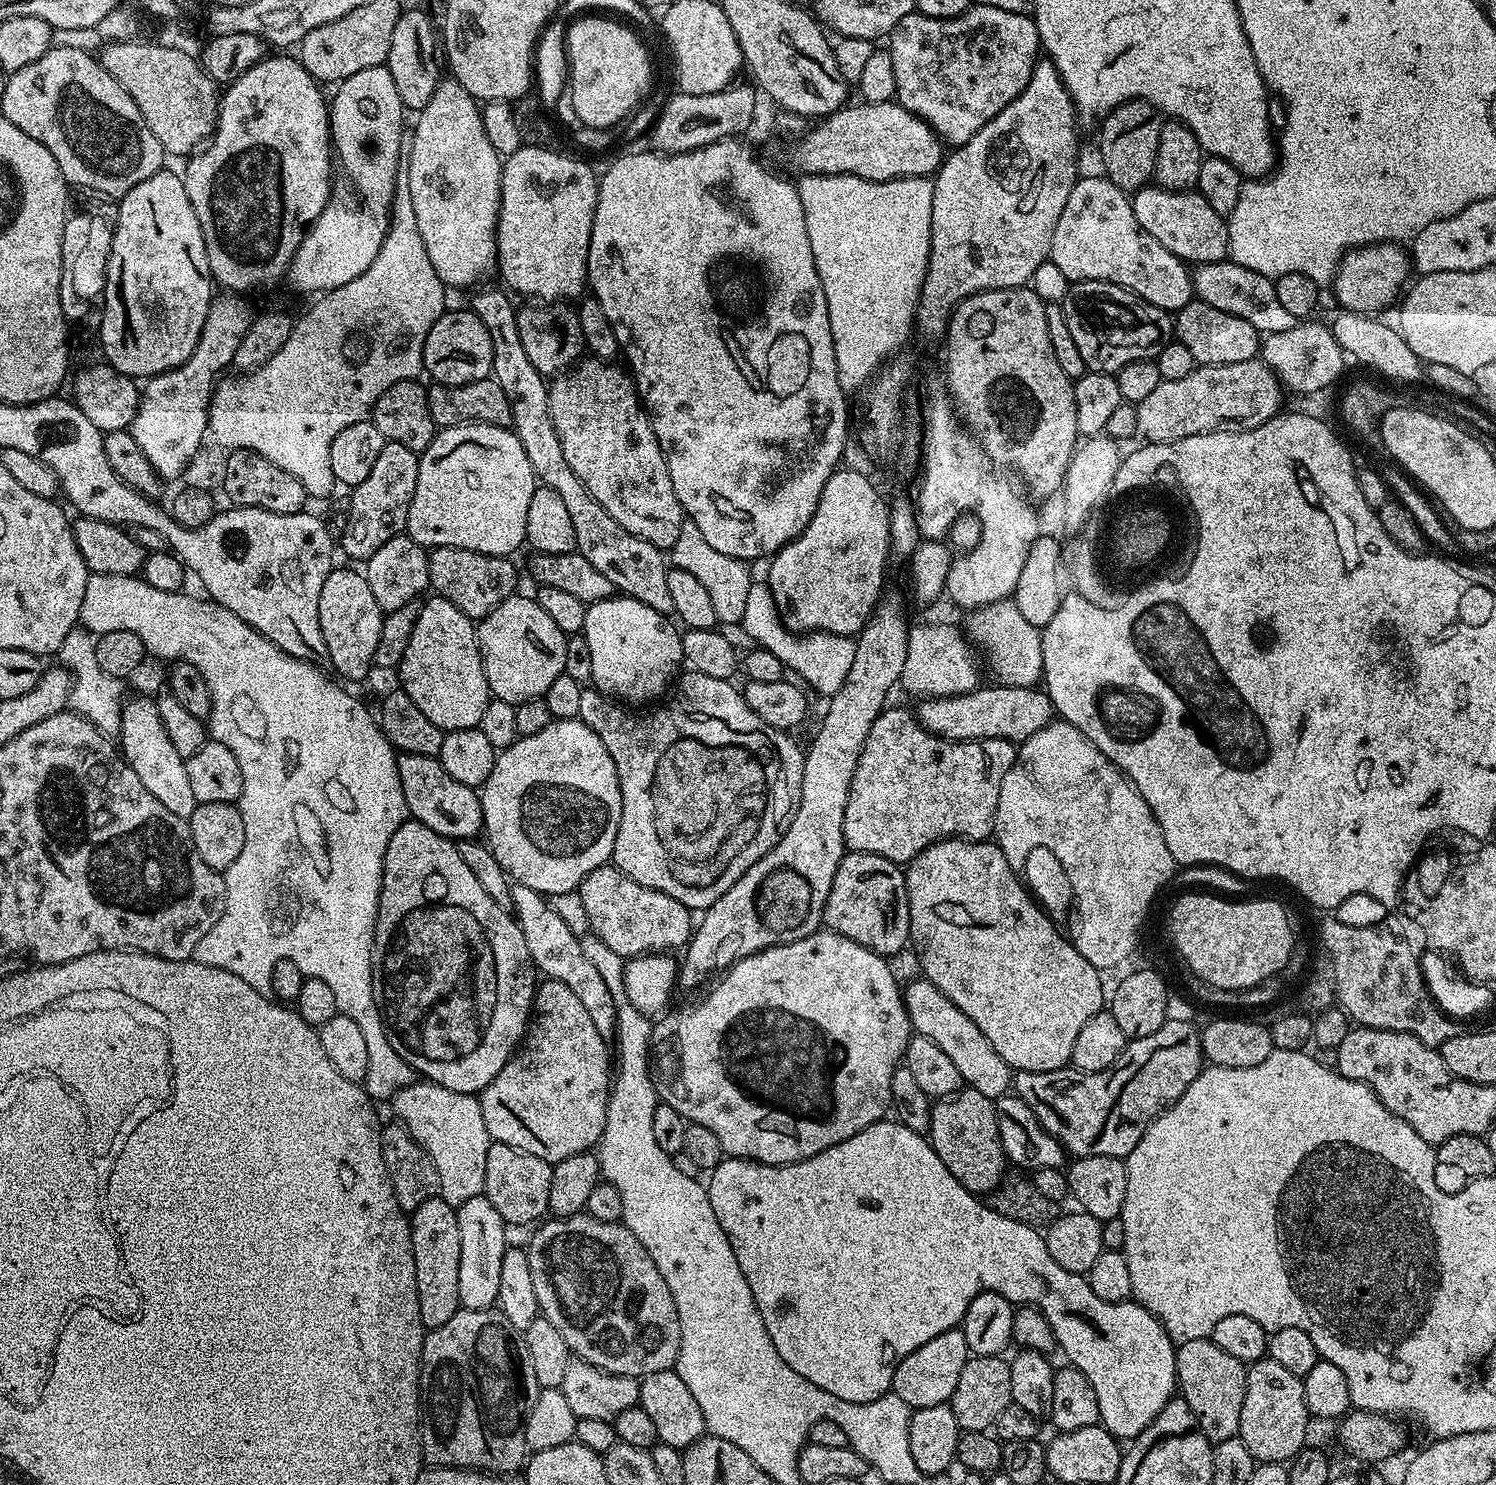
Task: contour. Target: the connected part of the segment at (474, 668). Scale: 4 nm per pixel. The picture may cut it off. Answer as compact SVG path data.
M433 595L431 599L421 603L414 634L410 634L410 646L406 646L406 654L398 669L399 687L408 695L410 702L414 702L414 706L418 706L418 710L422 710L422 714L426 714L426 718L430 718L434 726L444 729L445 733L475 728L482 722L482 713L490 699L480 643L476 641L477 625L469 616L462 614L458 606L446 602L441 596Z

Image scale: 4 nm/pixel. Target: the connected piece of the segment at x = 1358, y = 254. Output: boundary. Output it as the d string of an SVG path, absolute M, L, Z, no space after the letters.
M1385 242L1366 244L1363 248L1345 251L1344 258L1340 262L1340 267L1336 269L1334 277L1337 300L1335 303L1341 308L1348 308L1351 312L1365 314L1379 313L1379 308L1388 308L1392 303L1393 307L1402 289L1409 283L1410 256L1405 249L1403 252L1400 248L1403 247L1399 243Z

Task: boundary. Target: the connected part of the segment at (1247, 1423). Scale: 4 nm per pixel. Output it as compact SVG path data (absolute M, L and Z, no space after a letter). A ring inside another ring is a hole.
M1267 1358L1256 1361L1248 1368L1238 1439L1244 1443L1246 1450L1250 1450L1253 1461L1262 1464L1291 1461L1305 1447L1308 1423L1310 1417L1306 1410L1304 1381L1301 1377L1290 1374L1290 1370Z

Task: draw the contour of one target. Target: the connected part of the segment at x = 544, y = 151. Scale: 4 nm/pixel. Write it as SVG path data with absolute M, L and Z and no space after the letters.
M521 146L503 161L500 169L500 218L496 222L496 263L498 276L500 272L505 280L503 283L513 293L538 296L542 302L572 302L572 299L575 301L585 295L588 284L588 251L596 213L598 176L592 173L590 165L552 151L551 147Z

